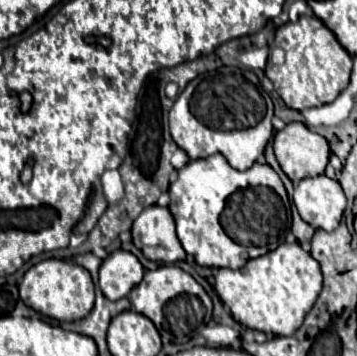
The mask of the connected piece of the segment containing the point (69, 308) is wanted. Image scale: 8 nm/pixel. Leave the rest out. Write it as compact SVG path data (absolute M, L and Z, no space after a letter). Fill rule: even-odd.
M44 259L32 265L20 283L20 299L26 307L56 321L76 321L90 313L94 305L94 283L90 273L64 259Z

